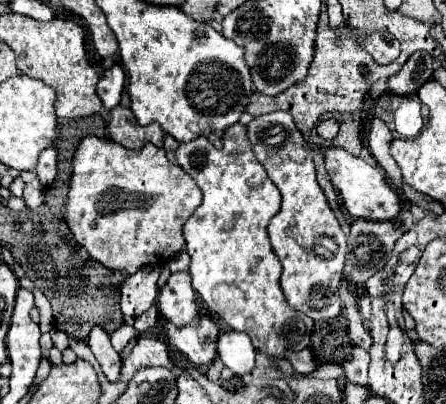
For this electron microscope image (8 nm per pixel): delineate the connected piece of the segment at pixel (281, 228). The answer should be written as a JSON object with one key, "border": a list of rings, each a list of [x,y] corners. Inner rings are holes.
{"border":[[[271,112],[253,118],[247,124],[247,136],[257,160],[283,196],[281,210],[271,218],[267,228],[273,252],[283,264],[281,290],[291,306],[315,322],[335,318],[341,312],[337,288],[343,276],[347,238],[315,180],[313,152],[307,148],[289,112]]]}

